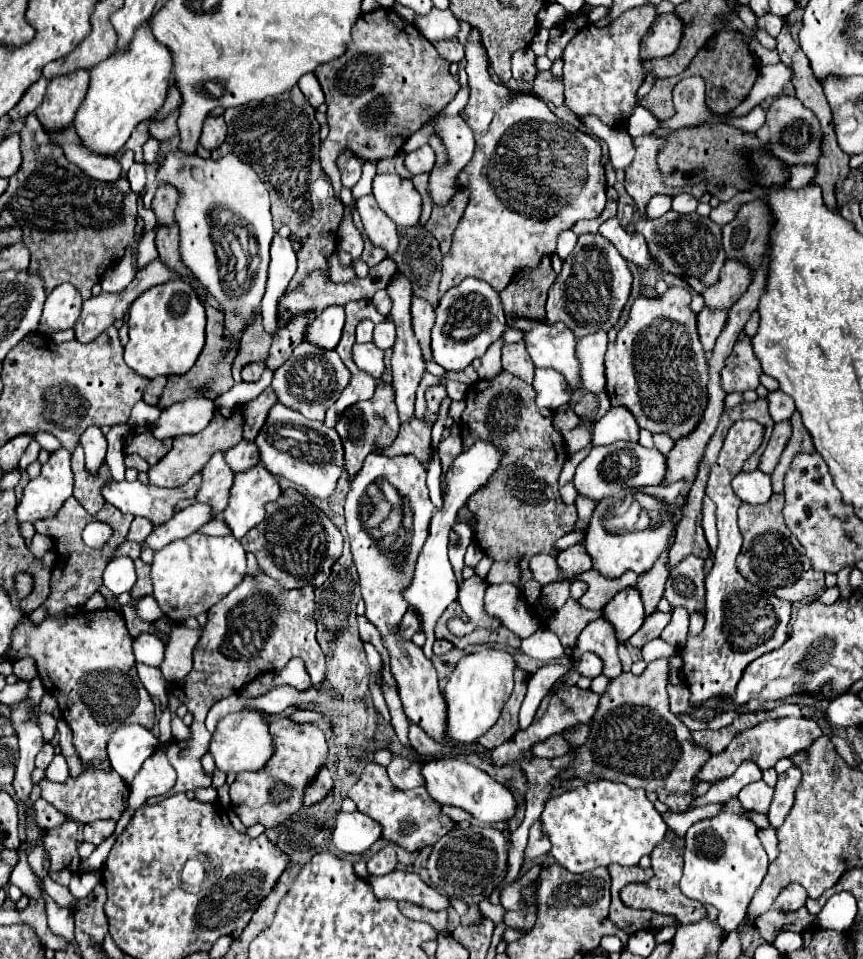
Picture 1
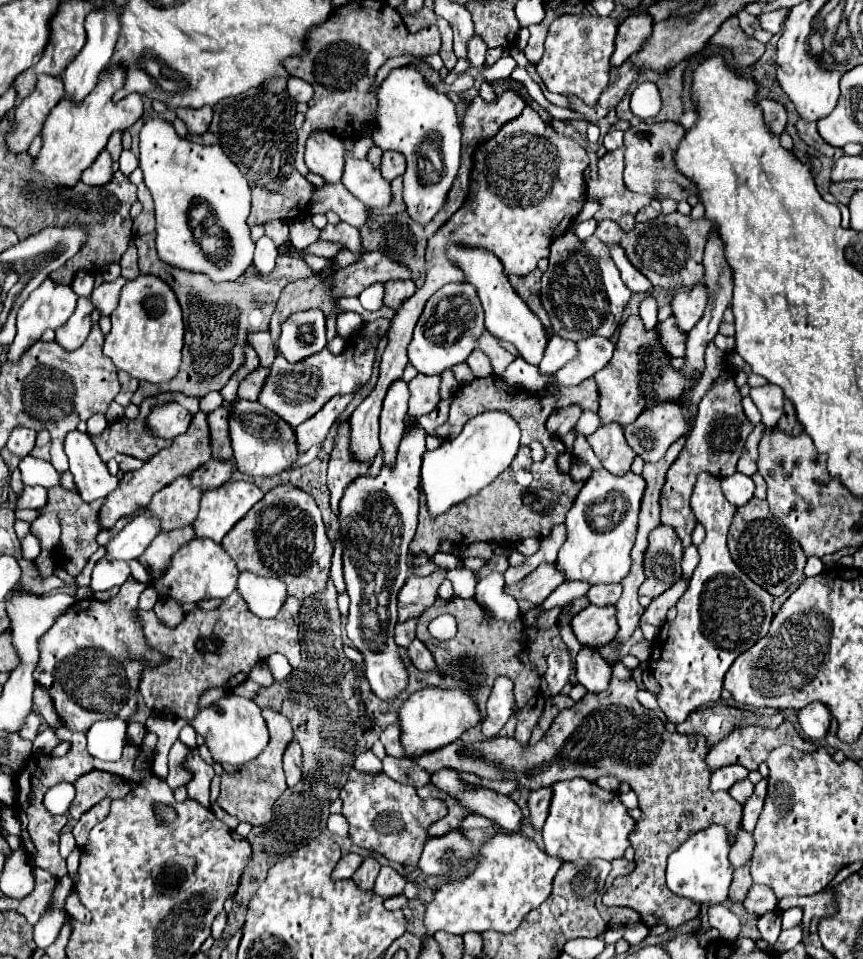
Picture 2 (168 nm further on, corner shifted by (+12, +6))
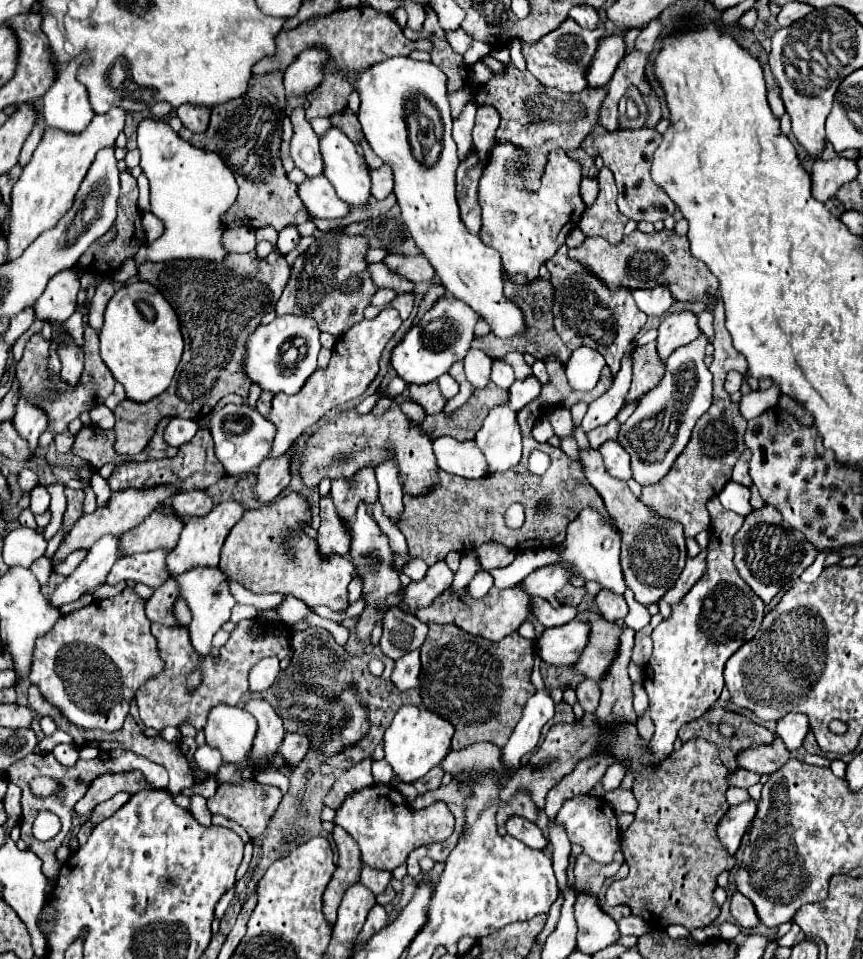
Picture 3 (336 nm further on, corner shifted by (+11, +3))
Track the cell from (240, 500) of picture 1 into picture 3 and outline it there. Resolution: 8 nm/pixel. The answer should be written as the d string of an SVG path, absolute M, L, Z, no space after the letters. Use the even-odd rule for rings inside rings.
M224 501L218 507L214 507L206 517L188 519L184 523L178 545L168 555L168 573L170 573L170 577L178 577L180 573L186 573L188 569L196 569L196 567L218 567L222 543L228 537L230 529L240 521L242 513L244 513L244 507L240 503Z

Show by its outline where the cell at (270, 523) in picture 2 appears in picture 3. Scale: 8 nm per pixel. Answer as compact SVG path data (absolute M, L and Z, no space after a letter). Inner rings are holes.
M298 493L246 511L224 541L220 557L222 573L252 593L284 593L294 595L310 607L326 605L332 611L348 609L348 583L354 577L354 565L346 557L322 557L316 541L298 529L300 523L308 525L308 519L308 503Z

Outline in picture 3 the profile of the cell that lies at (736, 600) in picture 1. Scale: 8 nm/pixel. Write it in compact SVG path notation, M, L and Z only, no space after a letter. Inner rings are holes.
M714 497L708 501L708 511L712 517L712 527L710 527L710 545L708 545L708 571L706 575L682 597L680 603L670 605L672 613L668 619L664 619L652 633L654 639L654 653L652 659L648 661L644 669L644 689L648 693L648 703L650 703L650 719L654 723L654 735L648 743L648 753L642 757L642 763L648 767L660 765L674 749L674 742L678 737L678 729L698 717L704 715L720 697L720 691L724 687L722 671L724 663L732 653L736 653L744 641L750 641L762 623L764 617L764 603L760 597L752 593L752 589L740 579L736 567L734 567L734 547L732 547L732 537L740 529L744 517L738 517L732 511L726 511L720 501Z

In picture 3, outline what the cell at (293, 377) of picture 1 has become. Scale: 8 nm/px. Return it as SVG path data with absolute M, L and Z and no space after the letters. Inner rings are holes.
M388 307L384 309L378 317L374 319L362 319L360 323L352 325L334 345L332 349L332 359L326 369L318 369L312 373L312 377L306 381L306 385L300 389L296 395L284 395L278 393L272 401L272 411L270 411L270 421L276 425L276 437L272 443L272 457L278 459L282 457L294 439L308 427L312 427L322 415L326 415L330 409L340 407L356 397L360 397L368 385L376 379L380 367L378 361L382 357L382 351L386 343L394 337L398 327L402 325L402 319L396 309Z

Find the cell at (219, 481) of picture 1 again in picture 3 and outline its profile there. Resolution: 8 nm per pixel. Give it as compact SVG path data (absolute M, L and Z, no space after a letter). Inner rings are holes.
M162 505L152 511L140 525L120 537L120 555L126 557L152 549L172 551L178 543L182 527L184 523L176 515L172 515L170 505Z

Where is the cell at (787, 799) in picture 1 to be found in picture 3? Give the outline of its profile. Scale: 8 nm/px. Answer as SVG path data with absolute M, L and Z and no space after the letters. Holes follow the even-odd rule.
M750 799L742 805L730 807L728 813L724 815L724 821L720 821L720 829L716 829L716 833L720 833L720 841L724 841L724 847L728 849L730 855L736 853L740 839L746 833L754 815L756 815L756 801Z

